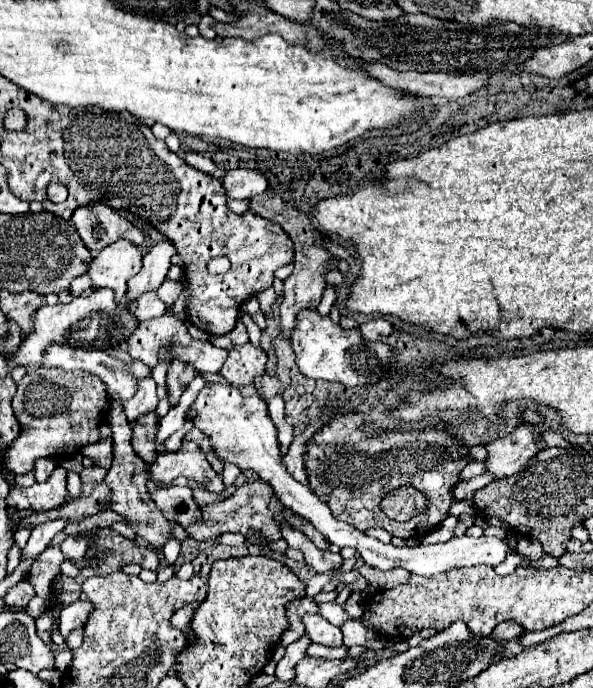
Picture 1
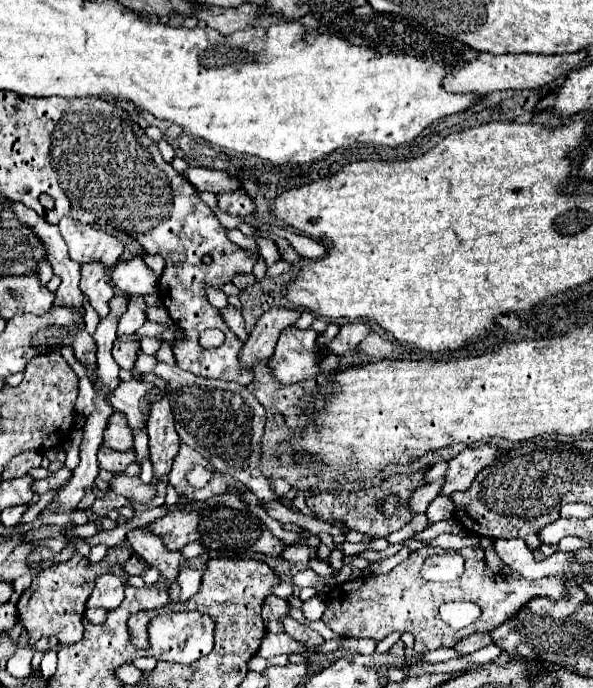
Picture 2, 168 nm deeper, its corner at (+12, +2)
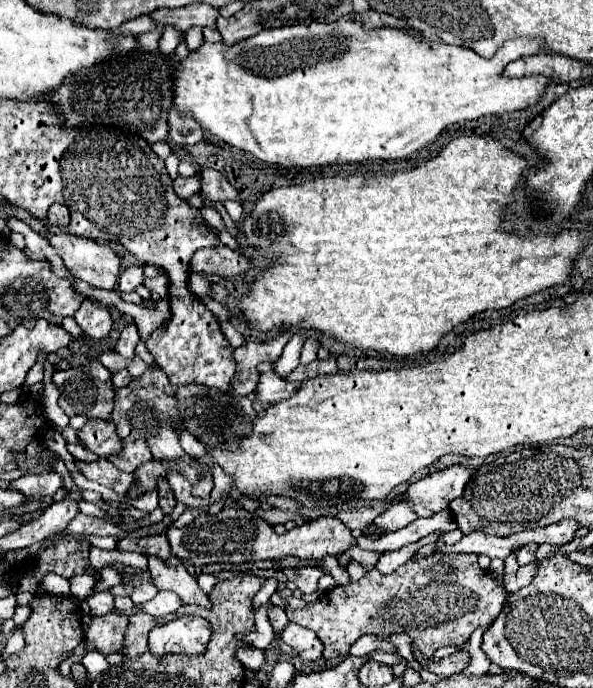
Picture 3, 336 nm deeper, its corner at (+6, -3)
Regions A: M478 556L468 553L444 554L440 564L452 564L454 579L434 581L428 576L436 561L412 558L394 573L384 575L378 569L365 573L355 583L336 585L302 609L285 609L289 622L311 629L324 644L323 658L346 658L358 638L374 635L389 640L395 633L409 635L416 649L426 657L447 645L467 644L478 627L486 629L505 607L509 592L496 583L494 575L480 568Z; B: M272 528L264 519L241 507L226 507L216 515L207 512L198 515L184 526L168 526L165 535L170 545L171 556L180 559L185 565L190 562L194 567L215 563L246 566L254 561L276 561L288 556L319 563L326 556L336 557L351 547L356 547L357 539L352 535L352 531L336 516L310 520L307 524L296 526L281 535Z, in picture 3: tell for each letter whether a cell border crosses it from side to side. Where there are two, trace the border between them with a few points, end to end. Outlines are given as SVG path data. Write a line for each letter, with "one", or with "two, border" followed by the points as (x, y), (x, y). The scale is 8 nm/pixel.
A: one
B: one

